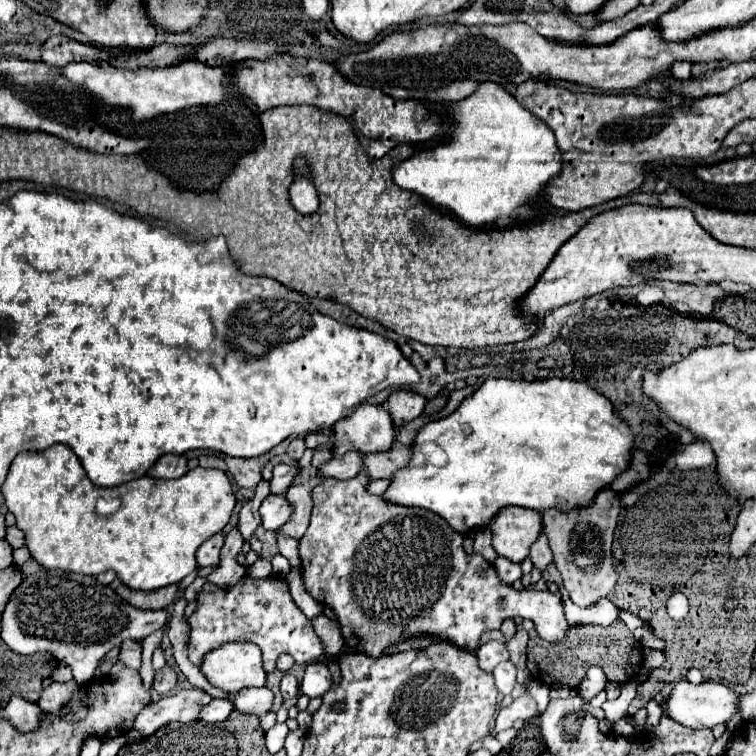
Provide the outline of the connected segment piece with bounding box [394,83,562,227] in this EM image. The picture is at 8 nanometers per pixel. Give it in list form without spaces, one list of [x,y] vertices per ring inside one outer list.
[[[482,83],[482,87],[478,87],[470,99],[454,103],[454,107],[450,107],[450,119],[450,141],[402,161],[394,169],[394,183],[406,191],[414,191],[426,197],[444,209],[450,209],[466,225],[492,227],[498,223],[498,217],[500,221],[514,219],[520,205],[542,199],[544,185],[562,169],[562,153],[556,147],[556,139],[550,127],[526,111],[496,83]]]

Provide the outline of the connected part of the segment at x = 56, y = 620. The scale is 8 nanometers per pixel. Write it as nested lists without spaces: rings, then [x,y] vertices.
[[[40,569],[38,573],[24,577],[10,595],[10,601],[2,611],[2,639],[20,655],[36,651],[52,653],[58,661],[68,663],[74,681],[84,685],[92,679],[98,661],[112,647],[120,647],[124,639],[148,637],[158,631],[166,619],[166,609],[136,609],[120,599],[110,585],[100,585],[94,577]]]

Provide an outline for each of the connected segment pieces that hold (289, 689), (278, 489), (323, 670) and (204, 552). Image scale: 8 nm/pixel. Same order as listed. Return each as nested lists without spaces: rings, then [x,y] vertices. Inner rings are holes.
[[[286,673],[282,677],[282,683],[280,683],[280,691],[282,691],[282,697],[284,699],[292,699],[298,695],[298,681],[292,673]]]
[[[274,465],[274,477],[270,481],[270,489],[276,495],[284,495],[288,491],[288,487],[296,481],[298,471],[290,465]]]
[[[320,661],[308,663],[300,691],[308,697],[322,697],[330,687],[332,687],[332,675],[328,667]]]
[[[216,533],[214,537],[210,537],[208,541],[204,541],[198,551],[196,551],[196,563],[200,569],[210,569],[218,565],[218,553],[224,545],[224,535]]]

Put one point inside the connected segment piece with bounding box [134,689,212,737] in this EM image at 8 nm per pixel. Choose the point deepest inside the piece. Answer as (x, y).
(183, 706)

